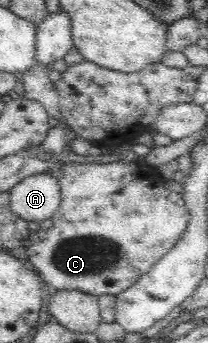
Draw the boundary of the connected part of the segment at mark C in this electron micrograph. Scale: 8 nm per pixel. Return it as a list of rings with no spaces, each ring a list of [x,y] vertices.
[[[134,160],[110,164],[68,162],[61,171],[57,183],[62,202],[52,218],[53,226],[46,231],[31,232],[21,253],[51,291],[119,295],[134,286],[164,254],[168,254],[188,228],[190,213],[182,192],[173,192],[156,167]]]

